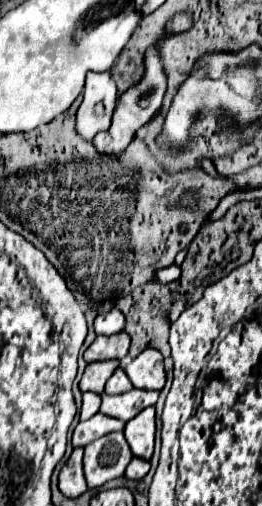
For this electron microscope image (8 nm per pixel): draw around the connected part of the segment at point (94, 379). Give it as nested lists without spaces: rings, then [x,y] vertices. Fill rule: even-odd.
[[[108,360],[108,362],[100,362],[100,364],[88,364],[82,378],[80,378],[80,390],[82,392],[102,394],[106,380],[116,372],[118,366],[120,366],[118,360]]]

